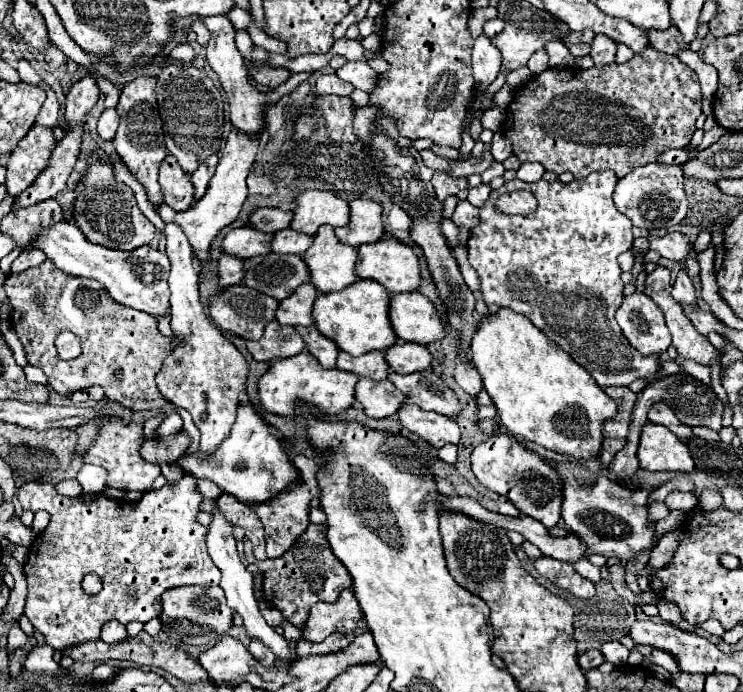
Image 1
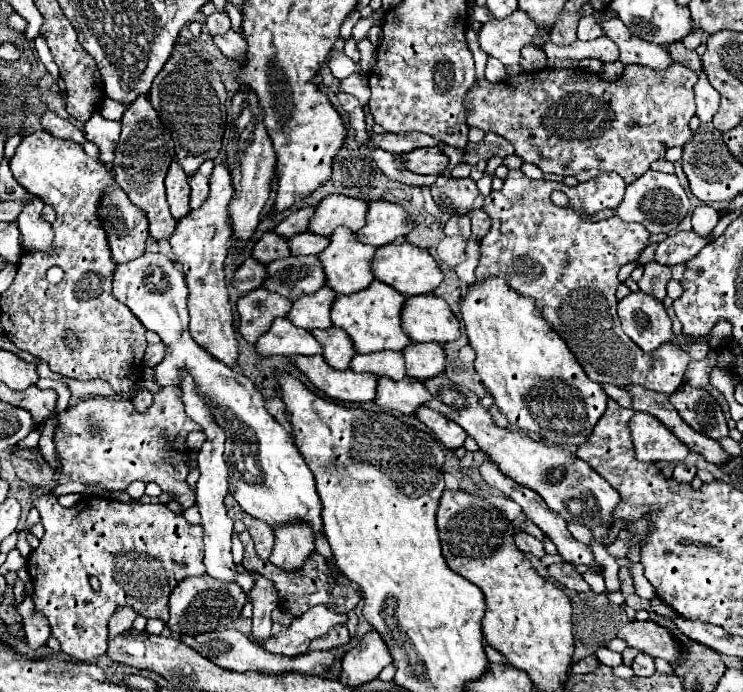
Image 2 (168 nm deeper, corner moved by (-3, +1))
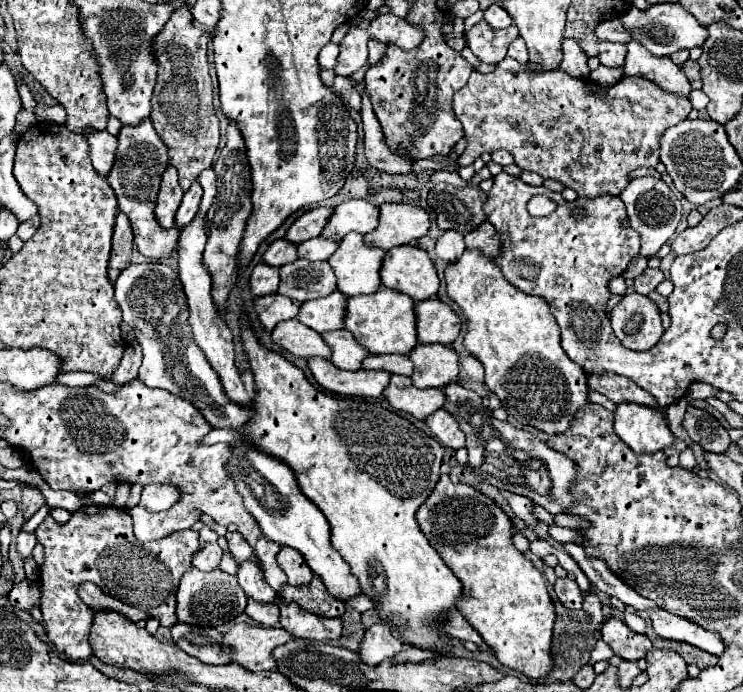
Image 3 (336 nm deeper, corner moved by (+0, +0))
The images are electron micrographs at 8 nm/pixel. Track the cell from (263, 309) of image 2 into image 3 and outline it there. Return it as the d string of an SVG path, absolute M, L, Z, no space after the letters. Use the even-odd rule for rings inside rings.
M265 295L255 299L255 311L259 315L259 321L265 325L265 329L273 329L277 323L287 321L291 317L297 317L301 303L297 303L291 297L285 295Z

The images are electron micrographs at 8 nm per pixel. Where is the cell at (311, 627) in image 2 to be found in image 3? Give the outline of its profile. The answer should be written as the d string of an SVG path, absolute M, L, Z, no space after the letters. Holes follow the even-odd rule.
M237 623L223 635L223 647L235 647L235 665L243 665L253 673L275 669L271 651L295 637L287 635L281 627L259 627Z

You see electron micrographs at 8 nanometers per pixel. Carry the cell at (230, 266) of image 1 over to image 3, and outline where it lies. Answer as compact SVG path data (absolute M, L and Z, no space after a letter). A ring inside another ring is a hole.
M259 263L259 265L253 267L253 273L251 273L251 293L255 297L273 295L279 289L279 281L281 279L279 279L279 269L277 267Z

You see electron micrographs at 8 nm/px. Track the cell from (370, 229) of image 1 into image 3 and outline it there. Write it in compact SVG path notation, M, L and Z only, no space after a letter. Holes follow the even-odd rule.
M385 203L379 209L379 227L363 237L367 247L379 247L383 251L389 251L397 245L407 245L421 239L431 227L427 211L415 205Z

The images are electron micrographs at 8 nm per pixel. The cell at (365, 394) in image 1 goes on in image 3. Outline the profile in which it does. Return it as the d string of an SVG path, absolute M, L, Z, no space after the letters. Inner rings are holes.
M391 375L391 383L385 389L385 399L393 405L397 411L411 413L415 419L425 421L429 415L433 415L437 409L445 405L445 393L439 389L417 389L409 377L403 375Z

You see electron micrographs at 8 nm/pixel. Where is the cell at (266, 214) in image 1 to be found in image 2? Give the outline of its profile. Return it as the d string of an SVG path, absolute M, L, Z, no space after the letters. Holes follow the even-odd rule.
M302 208L302 210L296 210L292 212L290 216L286 216L276 228L274 232L284 236L284 238L290 238L294 234L300 234L300 232L306 232L308 230L308 220L312 216L314 208Z

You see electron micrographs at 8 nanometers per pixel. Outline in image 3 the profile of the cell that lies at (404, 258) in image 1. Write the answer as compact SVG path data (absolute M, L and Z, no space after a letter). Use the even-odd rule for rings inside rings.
M399 245L387 251L381 267L385 287L409 295L413 301L425 301L437 295L439 277L429 253L421 247Z

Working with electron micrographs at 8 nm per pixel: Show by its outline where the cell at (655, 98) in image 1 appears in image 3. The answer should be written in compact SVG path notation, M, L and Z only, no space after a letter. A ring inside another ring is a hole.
M511 57L497 63L495 71L487 75L473 71L467 85L453 95L451 107L467 139L467 147L459 157L459 167L471 165L483 153L505 149L515 157L519 169L539 173L543 179L555 179L571 187L579 197L589 199L607 193L619 195L627 187L627 175L631 171L655 167L659 163L659 139L663 131L685 121L691 111L689 99L665 93L643 77L623 77L611 87L587 93L587 79L573 79L561 69L535 73L529 65L521 65Z

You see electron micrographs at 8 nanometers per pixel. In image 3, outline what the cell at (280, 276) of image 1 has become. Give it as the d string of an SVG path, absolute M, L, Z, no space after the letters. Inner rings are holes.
M297 259L295 263L287 263L281 271L279 293L293 297L301 303L319 299L337 289L335 273L327 261L307 261Z

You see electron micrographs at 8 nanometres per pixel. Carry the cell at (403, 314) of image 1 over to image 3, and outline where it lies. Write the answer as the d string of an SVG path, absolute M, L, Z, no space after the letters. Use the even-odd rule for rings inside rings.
M439 299L419 301L417 313L417 337L419 343L451 345L461 331L461 317L447 303Z

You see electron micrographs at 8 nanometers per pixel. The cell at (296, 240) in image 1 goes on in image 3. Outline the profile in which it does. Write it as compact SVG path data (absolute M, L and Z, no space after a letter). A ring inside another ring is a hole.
M315 237L311 241L305 241L305 243L297 245L299 257L309 259L309 261L325 261L337 251L337 247L339 245L335 241L327 241L323 237Z

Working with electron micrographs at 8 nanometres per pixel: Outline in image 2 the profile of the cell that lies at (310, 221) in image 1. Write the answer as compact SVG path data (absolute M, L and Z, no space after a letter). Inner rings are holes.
M340 194L326 196L314 210L308 230L320 236L330 236L334 228L346 226L352 232L358 232L366 222L368 204L358 198L348 198Z

